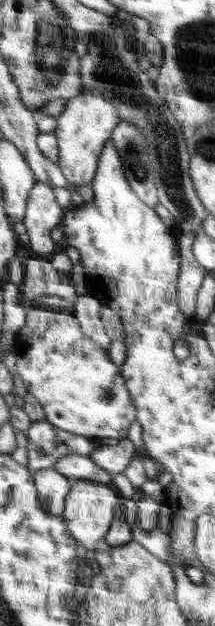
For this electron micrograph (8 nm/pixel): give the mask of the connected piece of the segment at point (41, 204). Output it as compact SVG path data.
M37 181L34 187L30 190L29 198L25 209L25 218L23 219L23 224L27 231L30 247L35 251L40 257L49 258L53 254L54 245L56 241L52 240L50 236L50 231L57 226L60 226L61 219L63 218L65 210L63 207L58 205L57 199L55 198L55 193L53 188L41 181Z

